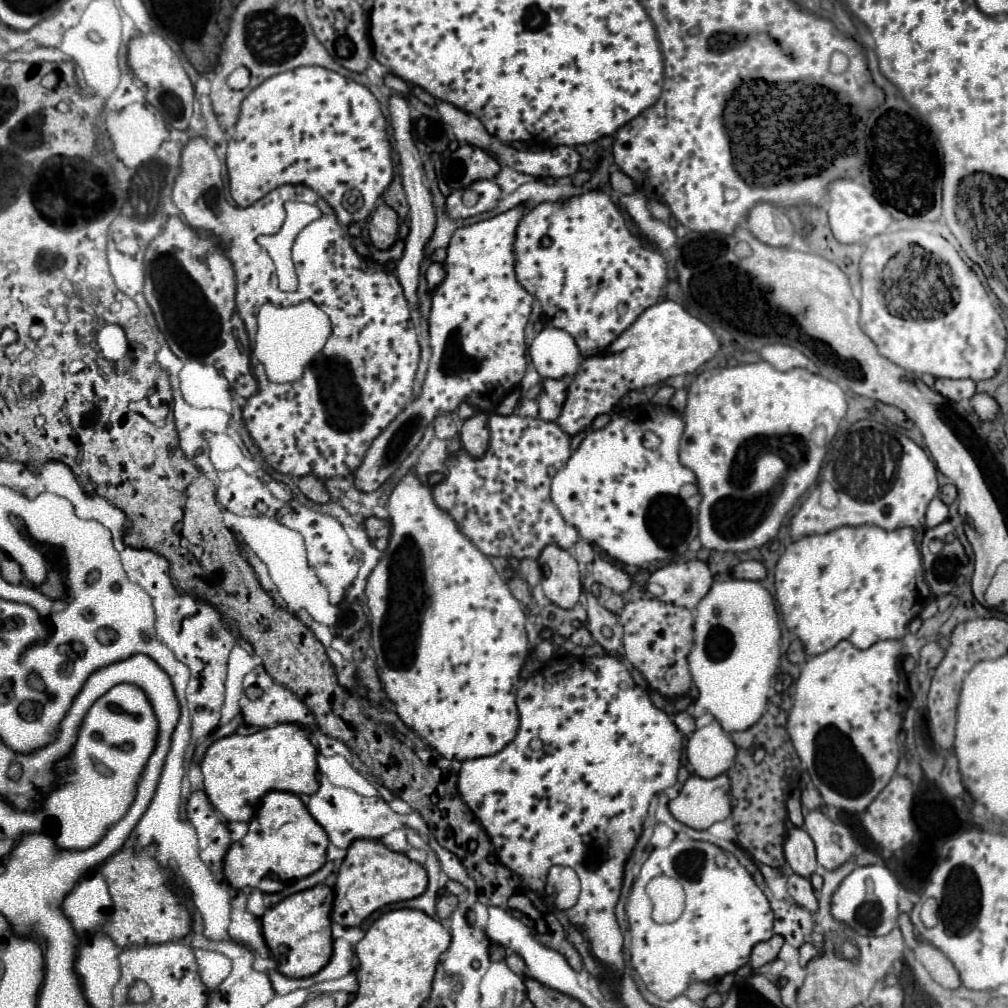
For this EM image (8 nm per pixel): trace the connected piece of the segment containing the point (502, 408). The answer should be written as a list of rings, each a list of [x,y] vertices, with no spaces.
[[[516,387],[507,394],[497,406],[496,413],[500,415],[509,415],[513,413],[514,408],[519,402],[521,395],[520,387]]]

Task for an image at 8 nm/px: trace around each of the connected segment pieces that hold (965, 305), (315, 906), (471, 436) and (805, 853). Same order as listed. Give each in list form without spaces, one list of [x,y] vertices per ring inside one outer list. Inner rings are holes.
[[[953,249],[953,255],[945,255],[945,263],[951,267],[955,275],[955,287],[959,287],[959,303],[943,317],[943,319],[931,319],[931,323],[911,323],[911,319],[899,319],[883,307],[883,299],[879,299],[879,289],[875,287],[865,287],[865,295],[861,297],[861,327],[863,331],[871,337],[871,341],[877,345],[879,353],[905,371],[911,371],[915,375],[929,373],[933,377],[947,377],[947,379],[973,379],[973,381],[983,381],[995,377],[995,373],[1001,367],[1001,361],[1005,359],[1007,351],[1007,329],[1003,325],[1003,319],[995,305],[991,303],[989,293],[985,291],[983,283],[979,277],[961,261],[959,253]]]
[[[315,885],[291,897],[285,897],[281,903],[273,905],[263,917],[263,937],[277,961],[277,967],[287,977],[311,977],[319,973],[331,959],[333,937],[331,937],[331,903],[333,889],[329,885]]]
[[[475,413],[461,427],[461,443],[471,457],[481,457],[489,443],[489,413]]]
[[[791,827],[785,841],[787,865],[801,877],[811,877],[817,869],[815,845],[809,833],[801,827]]]

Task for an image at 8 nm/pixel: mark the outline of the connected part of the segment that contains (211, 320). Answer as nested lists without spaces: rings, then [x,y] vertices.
[[[169,217],[165,231],[157,235],[145,251],[145,299],[155,313],[159,331],[165,335],[171,351],[183,359],[183,351],[201,361],[213,365],[231,383],[237,395],[249,399],[257,393],[257,381],[251,371],[251,345],[245,325],[235,307],[235,273],[223,249],[217,247],[209,237],[195,233],[177,217]]]

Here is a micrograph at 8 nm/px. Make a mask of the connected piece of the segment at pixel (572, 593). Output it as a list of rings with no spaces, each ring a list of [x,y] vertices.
[[[547,545],[539,557],[539,563],[551,569],[541,583],[545,595],[555,605],[571,609],[581,595],[581,573],[575,557],[557,545]]]

